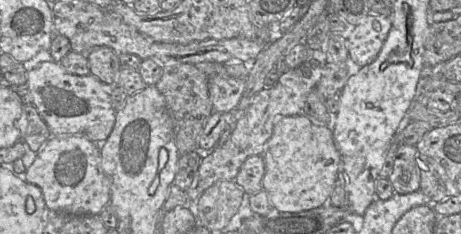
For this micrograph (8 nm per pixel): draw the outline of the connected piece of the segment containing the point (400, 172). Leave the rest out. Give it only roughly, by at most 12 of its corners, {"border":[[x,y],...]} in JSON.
{"border":[[399,145],[388,177],[395,193],[420,190],[418,151]]}

